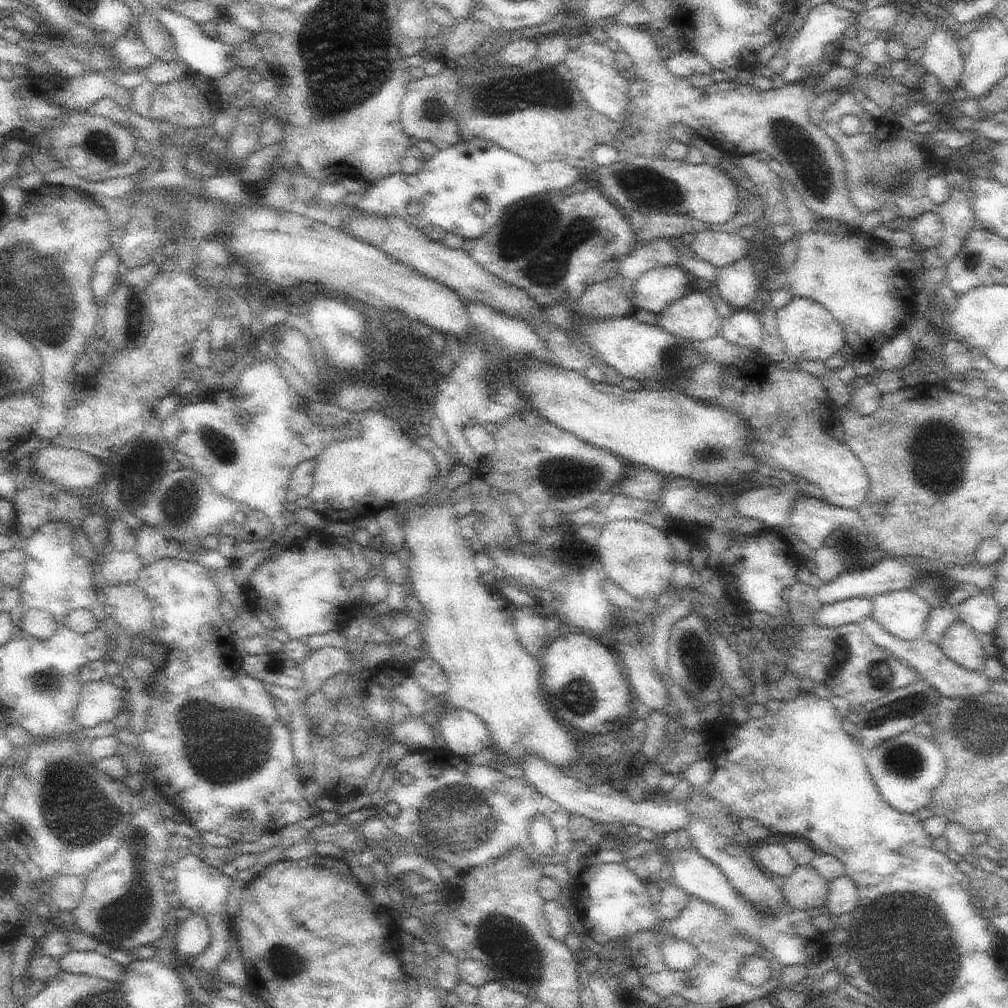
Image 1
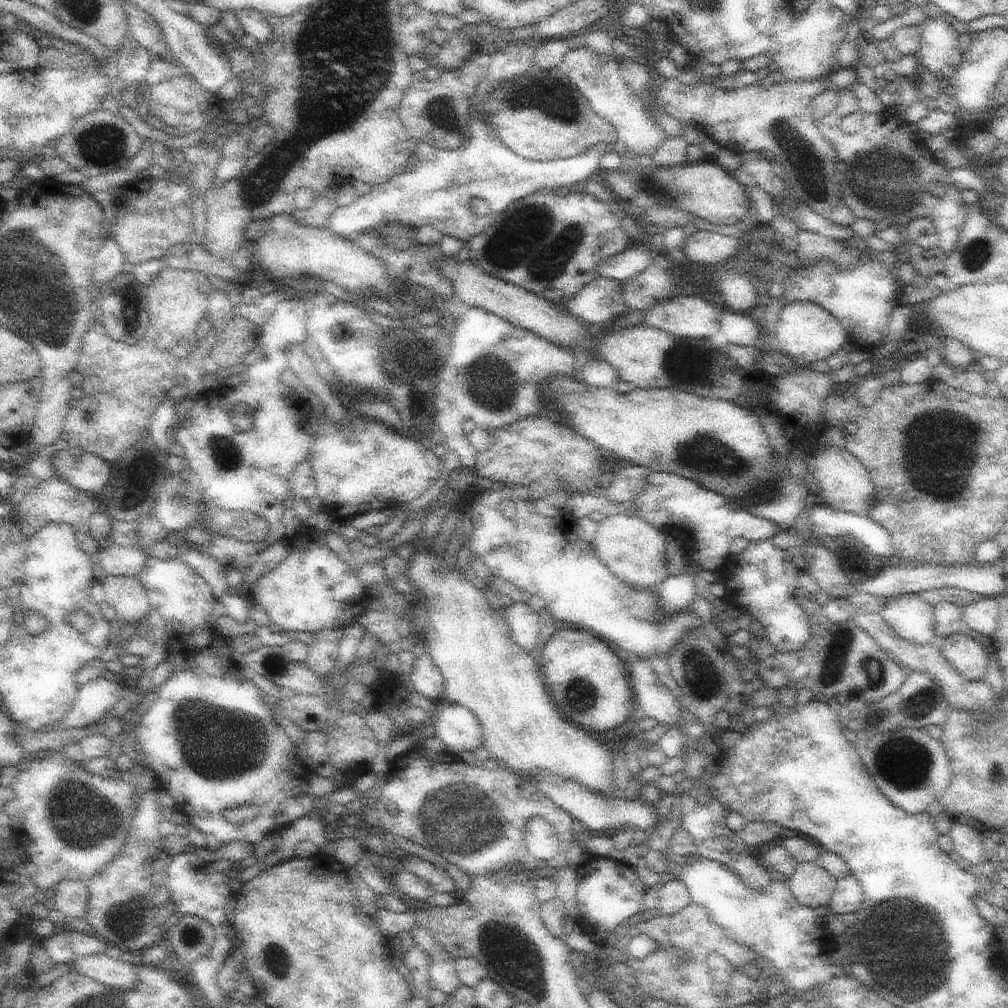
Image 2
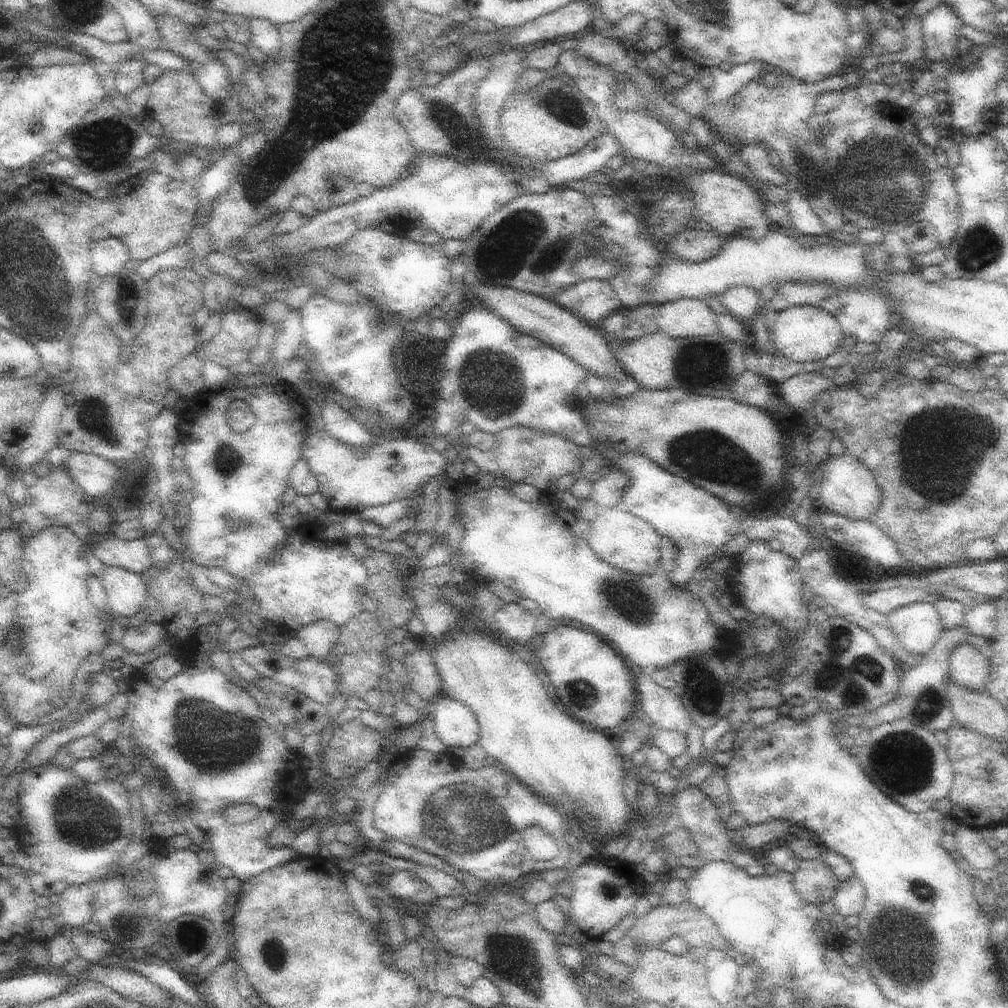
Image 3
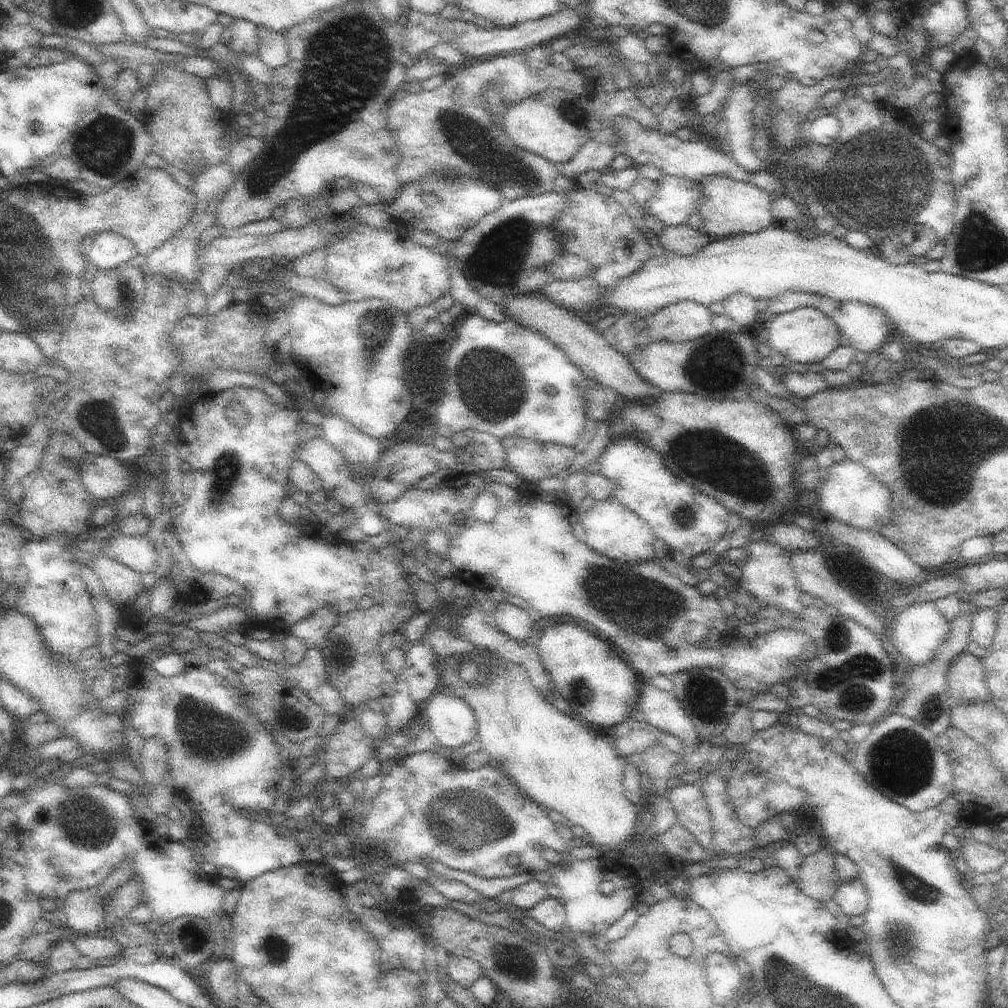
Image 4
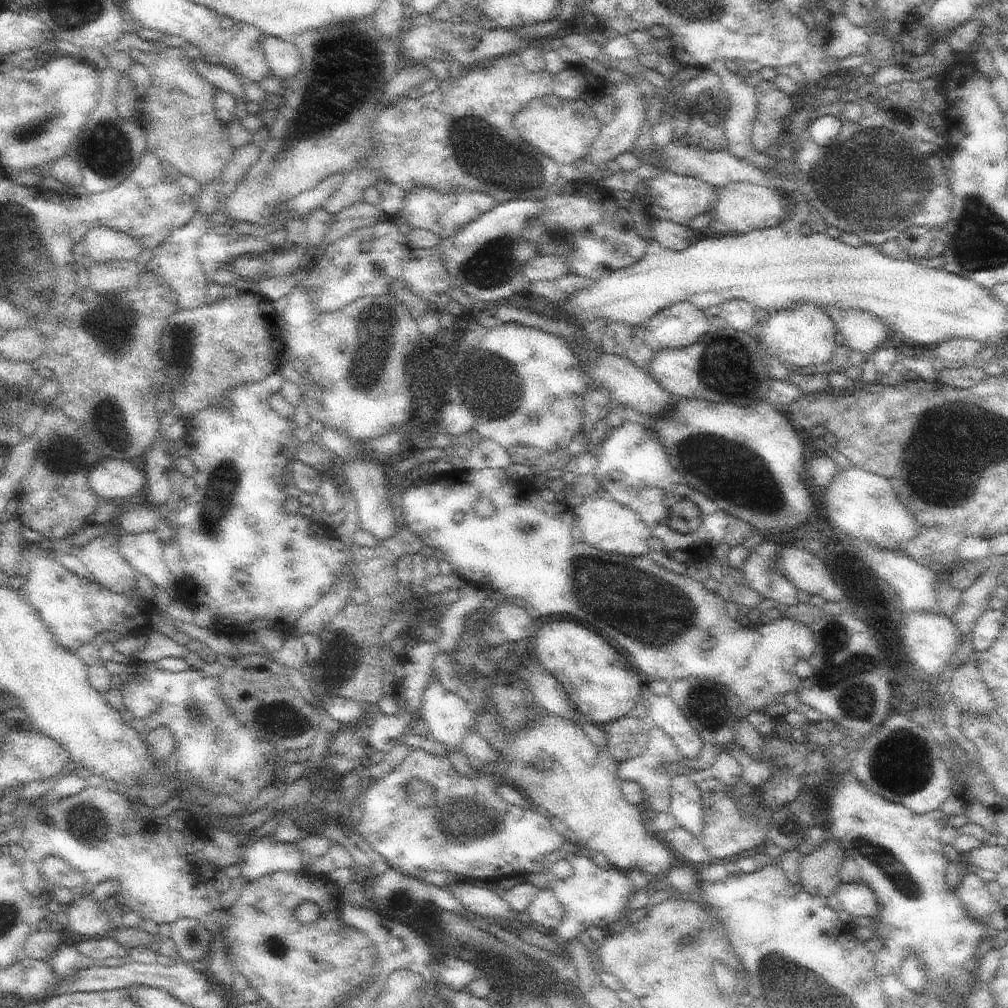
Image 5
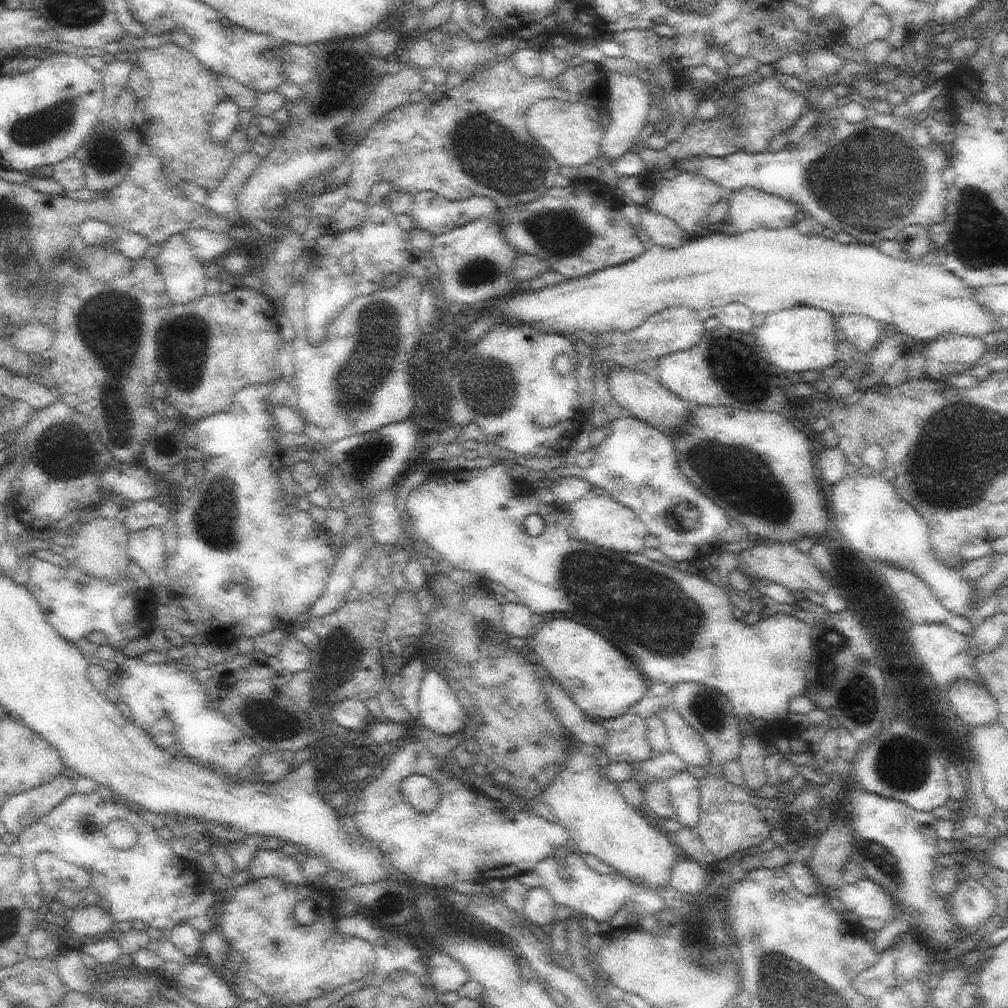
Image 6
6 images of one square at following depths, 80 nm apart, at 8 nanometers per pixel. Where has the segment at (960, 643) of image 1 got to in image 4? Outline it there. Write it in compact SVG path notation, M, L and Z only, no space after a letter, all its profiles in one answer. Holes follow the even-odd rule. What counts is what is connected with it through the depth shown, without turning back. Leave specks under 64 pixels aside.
M964 649L949 668L949 693L952 702L990 701L984 658Z

